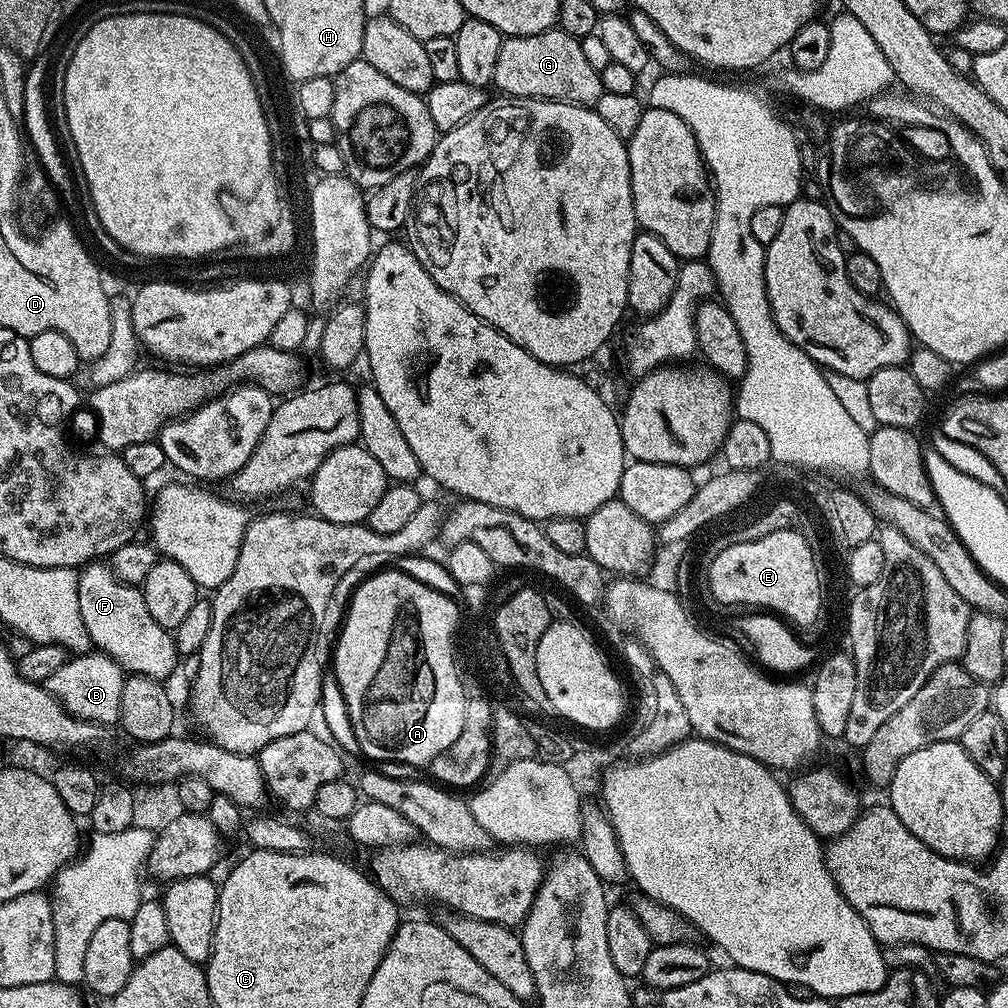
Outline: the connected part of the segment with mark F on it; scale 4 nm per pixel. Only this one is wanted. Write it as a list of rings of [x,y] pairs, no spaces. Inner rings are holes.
[[[107,563],[85,564],[79,569],[78,603],[93,649],[114,658],[125,673],[167,681],[178,661],[176,641],[169,629],[154,622],[143,591],[137,585],[122,582]]]

